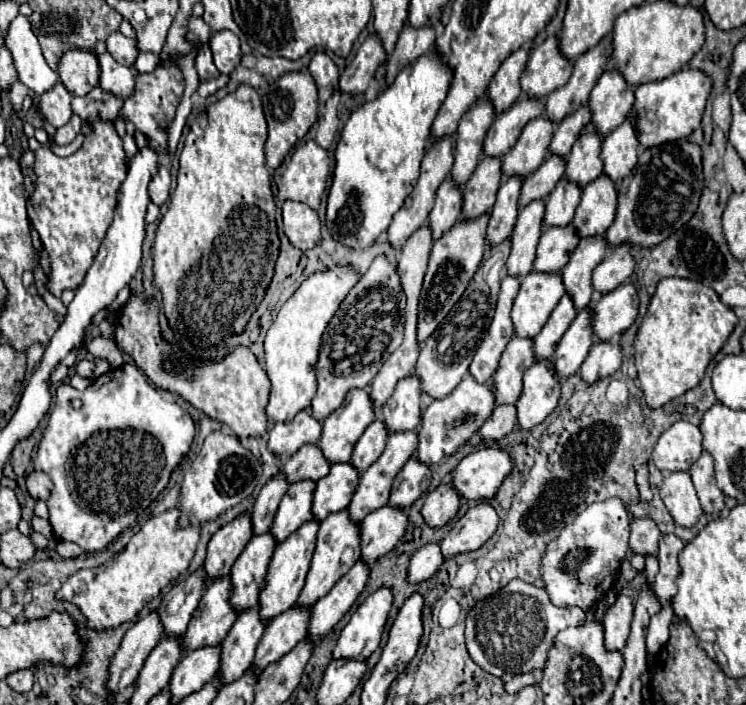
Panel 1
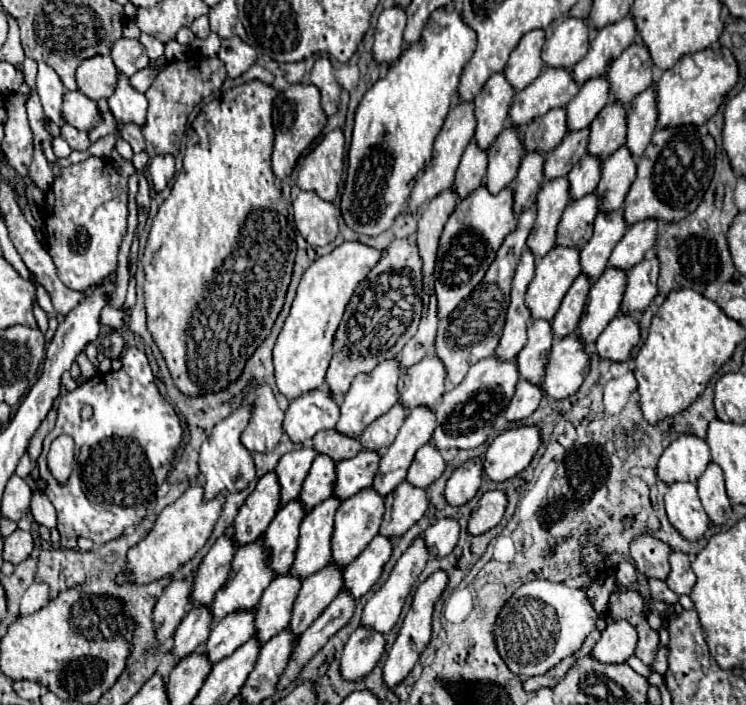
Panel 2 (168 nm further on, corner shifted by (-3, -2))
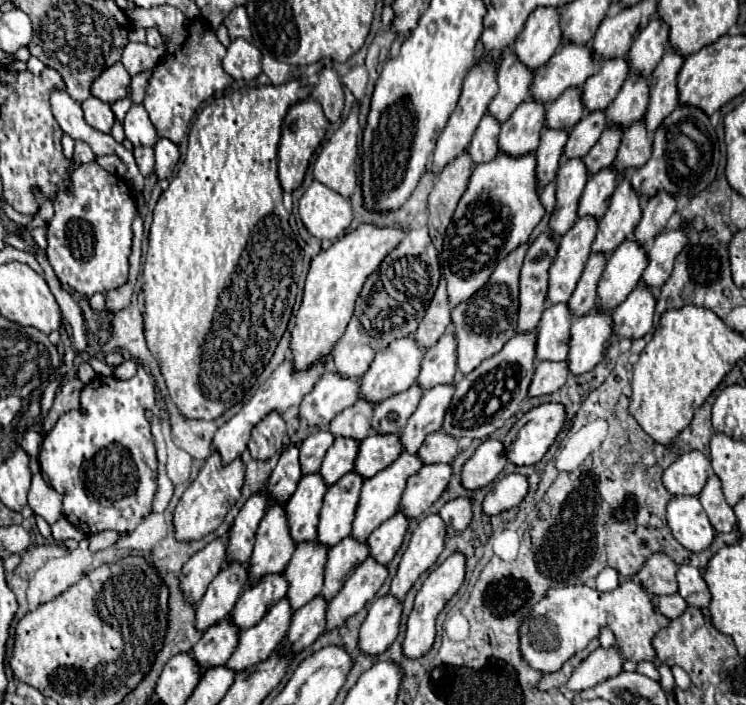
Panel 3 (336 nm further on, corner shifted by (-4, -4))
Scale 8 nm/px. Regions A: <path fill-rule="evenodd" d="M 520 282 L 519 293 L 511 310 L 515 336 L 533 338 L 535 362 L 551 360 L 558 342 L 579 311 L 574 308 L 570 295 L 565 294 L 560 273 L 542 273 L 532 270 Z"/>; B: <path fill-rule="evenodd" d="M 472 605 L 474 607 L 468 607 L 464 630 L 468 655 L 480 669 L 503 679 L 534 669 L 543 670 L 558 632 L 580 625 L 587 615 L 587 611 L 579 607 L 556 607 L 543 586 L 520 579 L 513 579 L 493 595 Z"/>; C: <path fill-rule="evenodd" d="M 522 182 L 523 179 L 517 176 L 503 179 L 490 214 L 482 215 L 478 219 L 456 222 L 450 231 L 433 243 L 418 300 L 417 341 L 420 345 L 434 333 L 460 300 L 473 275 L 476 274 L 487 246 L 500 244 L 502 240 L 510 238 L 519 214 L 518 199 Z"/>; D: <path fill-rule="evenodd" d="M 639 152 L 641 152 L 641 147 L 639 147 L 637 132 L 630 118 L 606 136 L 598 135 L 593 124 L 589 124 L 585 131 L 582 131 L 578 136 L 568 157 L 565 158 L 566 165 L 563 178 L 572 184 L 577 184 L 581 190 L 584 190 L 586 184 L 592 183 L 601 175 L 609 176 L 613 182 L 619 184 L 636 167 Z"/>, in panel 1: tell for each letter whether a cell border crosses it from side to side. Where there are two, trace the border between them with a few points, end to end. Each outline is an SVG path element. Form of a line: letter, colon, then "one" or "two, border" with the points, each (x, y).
A: two, border (564, 293), (557, 301), (540, 330), (532, 337)
B: one
C: two, border (489, 214), (484, 232), (487, 245)
D: two, border (603, 136), (599, 154), (602, 174)

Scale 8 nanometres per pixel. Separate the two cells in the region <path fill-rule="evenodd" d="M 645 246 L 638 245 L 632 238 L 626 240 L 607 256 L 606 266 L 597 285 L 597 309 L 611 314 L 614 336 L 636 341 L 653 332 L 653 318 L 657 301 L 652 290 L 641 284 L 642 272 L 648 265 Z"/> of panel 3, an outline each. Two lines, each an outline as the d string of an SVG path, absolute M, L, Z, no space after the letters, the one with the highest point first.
M632 238L626 240L607 256L606 266L597 285L597 309L606 314L618 307L641 282L648 265L645 246Z
M638 284L618 307L611 311L614 336L636 341L653 332L653 318L657 301L652 290Z

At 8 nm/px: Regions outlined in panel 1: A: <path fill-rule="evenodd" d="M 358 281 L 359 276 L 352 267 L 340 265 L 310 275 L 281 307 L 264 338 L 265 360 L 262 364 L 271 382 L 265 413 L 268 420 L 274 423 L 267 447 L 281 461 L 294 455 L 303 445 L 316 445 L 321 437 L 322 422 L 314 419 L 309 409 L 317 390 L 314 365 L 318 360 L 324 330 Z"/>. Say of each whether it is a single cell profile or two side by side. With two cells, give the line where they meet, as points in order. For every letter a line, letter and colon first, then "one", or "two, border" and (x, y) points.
A: two, border (308, 408), (303, 408), (286, 422), (276, 422), (274, 424)

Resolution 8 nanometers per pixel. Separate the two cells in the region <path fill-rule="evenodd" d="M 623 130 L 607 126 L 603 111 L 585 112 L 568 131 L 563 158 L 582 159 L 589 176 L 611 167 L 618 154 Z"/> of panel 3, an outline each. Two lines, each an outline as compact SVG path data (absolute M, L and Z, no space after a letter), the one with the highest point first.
M603 111L585 112L582 119L568 131L563 158L582 159L598 142L607 127Z
M606 127L598 142L582 158L589 176L611 167L614 159L616 159L616 154L618 154L622 135L623 130L619 129L619 127Z

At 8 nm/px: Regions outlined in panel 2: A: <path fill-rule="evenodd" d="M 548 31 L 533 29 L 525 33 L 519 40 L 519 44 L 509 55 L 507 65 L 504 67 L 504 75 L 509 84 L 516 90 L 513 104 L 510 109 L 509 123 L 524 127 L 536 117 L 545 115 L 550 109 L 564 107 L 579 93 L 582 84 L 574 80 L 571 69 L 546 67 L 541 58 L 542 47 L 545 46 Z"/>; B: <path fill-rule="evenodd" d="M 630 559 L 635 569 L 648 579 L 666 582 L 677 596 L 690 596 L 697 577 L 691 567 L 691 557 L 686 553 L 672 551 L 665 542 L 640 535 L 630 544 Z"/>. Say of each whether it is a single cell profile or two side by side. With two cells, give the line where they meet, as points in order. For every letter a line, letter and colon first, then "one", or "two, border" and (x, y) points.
A: two, border (545, 66), (532, 81), (516, 91)
B: two, border (672, 551), (668, 556), (669, 571), (665, 579), (666, 581)

